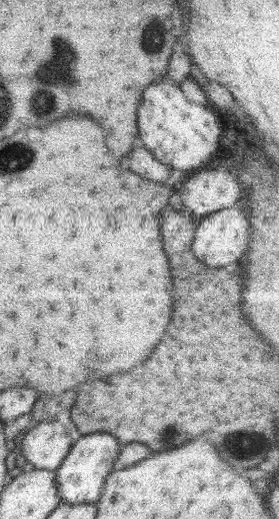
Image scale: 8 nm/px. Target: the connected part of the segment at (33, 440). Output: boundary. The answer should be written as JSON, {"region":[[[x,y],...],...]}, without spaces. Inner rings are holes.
{"region":[[[56,418],[40,421],[27,430],[21,441],[21,453],[34,469],[57,470],[69,455],[73,437]]]}

